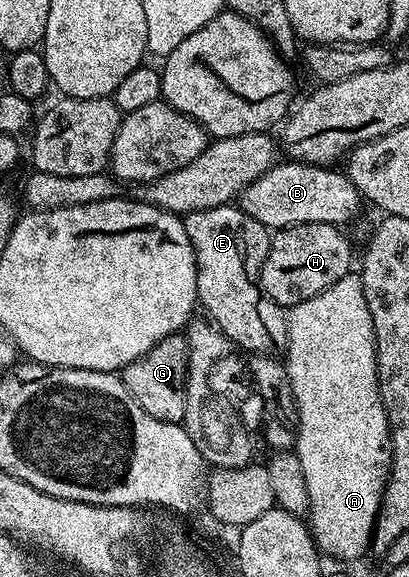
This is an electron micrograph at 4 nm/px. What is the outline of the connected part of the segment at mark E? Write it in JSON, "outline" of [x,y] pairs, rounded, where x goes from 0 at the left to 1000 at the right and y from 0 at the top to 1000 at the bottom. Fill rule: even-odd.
{"outline":[[[582,355],[523,359],[465,366],[445,374],[452,404],[462,404],[462,418],[477,433],[482,452],[482,508],[484,530],[496,532],[504,551],[533,567],[550,584],[560,584],[577,603],[584,601],[614,615],[680,617],[702,605],[702,539],[680,532],[643,504],[633,490],[638,459],[658,438],[663,407],[655,395],[638,390],[638,383],[619,383],[609,369],[599,369]]]}

